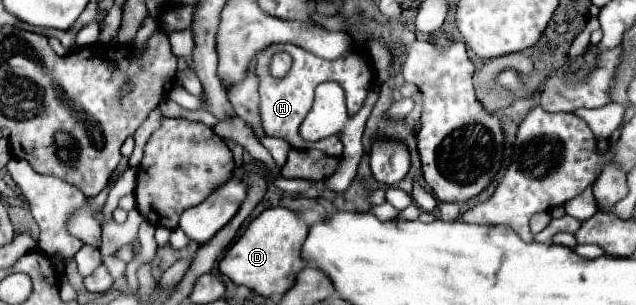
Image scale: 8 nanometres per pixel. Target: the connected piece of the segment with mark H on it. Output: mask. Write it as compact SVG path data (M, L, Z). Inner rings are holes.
M270 44L268 48L264 48L256 56L256 74L258 74L258 80L260 80L258 92L260 92L260 116L262 116L264 132L268 136L278 136L278 138L286 140L292 148L298 148L298 150L318 148L328 156L340 156L342 154L342 140L340 140L338 134L334 134L330 138L322 138L318 142L306 142L298 132L302 120L306 118L306 114L308 114L308 110L310 110L312 102L314 102L314 88L320 82L328 82L328 80L338 82L346 92L348 114L354 116L362 108L362 104L364 104L364 100L366 100L366 96L368 96L368 92L372 88L372 78L374 78L368 58L358 50L348 52L348 56L342 56L340 60L324 60L324 58L318 58L318 56L310 54L310 52L304 52L302 48L292 46L292 44ZM276 52L288 52L294 58L292 70L284 78L272 78L268 74L270 56L276 54Z

